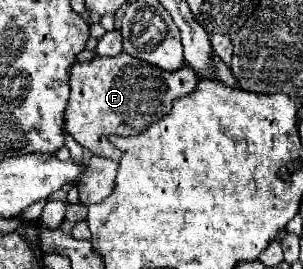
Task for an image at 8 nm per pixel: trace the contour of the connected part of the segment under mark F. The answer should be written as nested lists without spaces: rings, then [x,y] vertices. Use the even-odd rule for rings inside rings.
[[[120,52],[118,56],[102,56],[94,58],[90,62],[76,62],[70,66],[70,100],[64,110],[64,130],[90,154],[110,158],[110,160],[120,160],[120,152],[112,148],[108,142],[110,134],[116,136],[136,136],[144,132],[152,122],[158,122],[164,114],[170,112],[172,102],[190,94],[196,88],[198,80],[192,76],[192,68],[184,66],[180,72],[164,72],[148,62],[142,62],[126,52]]]

